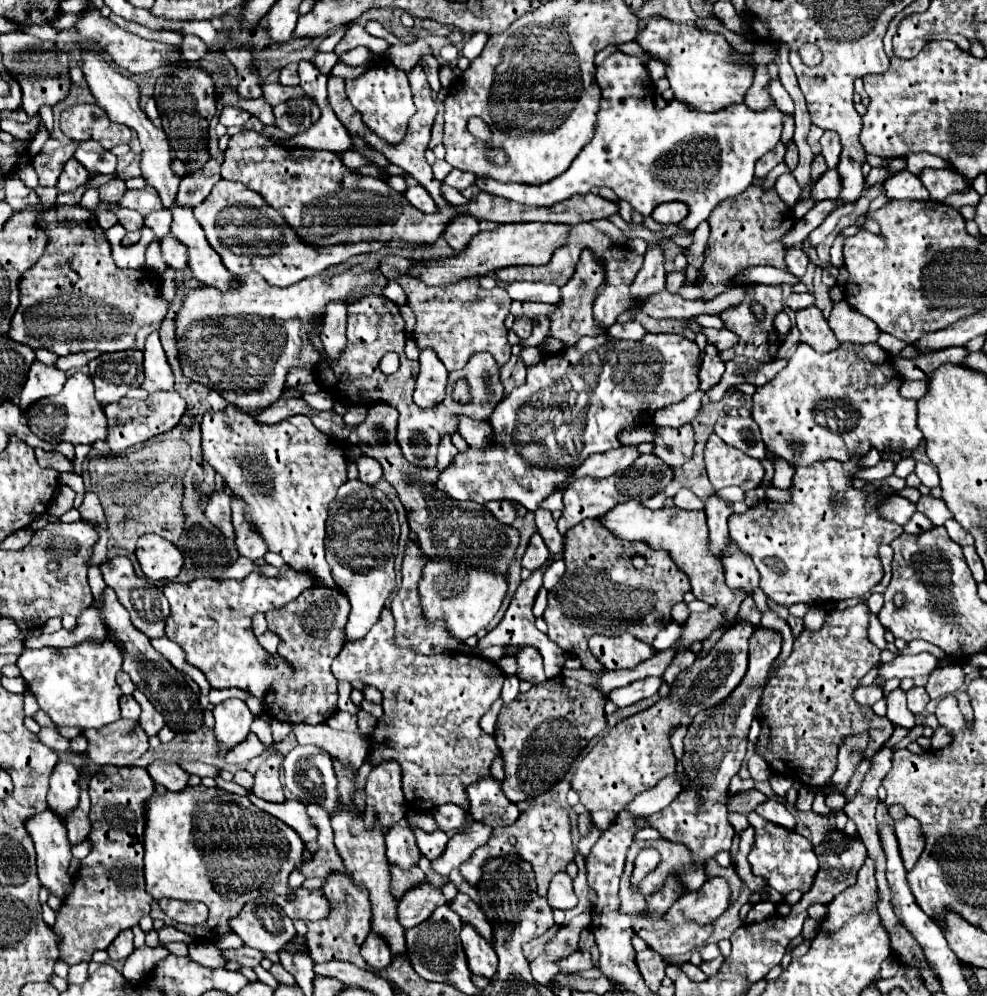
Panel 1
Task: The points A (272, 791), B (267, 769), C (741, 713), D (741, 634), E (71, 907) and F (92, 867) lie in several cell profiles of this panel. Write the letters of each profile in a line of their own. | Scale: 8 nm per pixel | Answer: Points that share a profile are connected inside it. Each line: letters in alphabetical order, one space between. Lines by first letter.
A B
C
D
E F

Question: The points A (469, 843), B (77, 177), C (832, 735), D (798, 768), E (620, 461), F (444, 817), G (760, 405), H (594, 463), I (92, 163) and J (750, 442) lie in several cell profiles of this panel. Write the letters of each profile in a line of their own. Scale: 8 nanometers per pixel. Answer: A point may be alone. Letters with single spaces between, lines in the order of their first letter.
A
B
C D
E H
F
G
I
J

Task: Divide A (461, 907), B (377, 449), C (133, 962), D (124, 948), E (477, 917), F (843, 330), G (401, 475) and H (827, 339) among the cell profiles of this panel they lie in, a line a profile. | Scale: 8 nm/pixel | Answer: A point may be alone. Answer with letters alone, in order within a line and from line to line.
A E
B G
C
D
F
H

